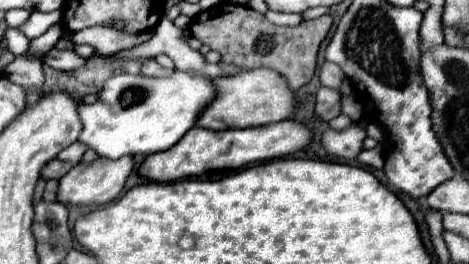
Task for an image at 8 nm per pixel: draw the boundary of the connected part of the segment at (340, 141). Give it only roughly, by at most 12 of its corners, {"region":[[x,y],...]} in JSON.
{"region":[[358,124],[346,130],[326,130],[322,146],[328,154],[356,160],[366,130]]}

